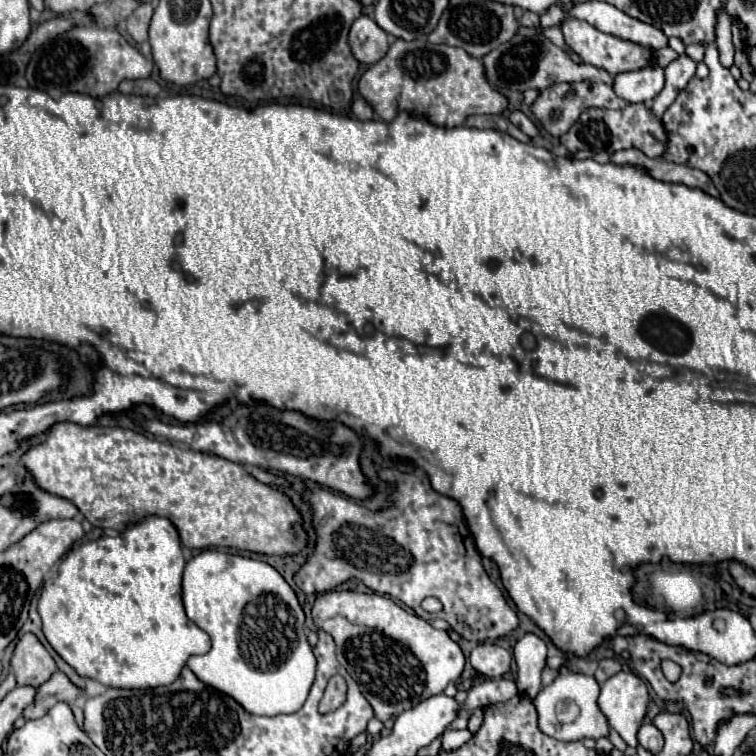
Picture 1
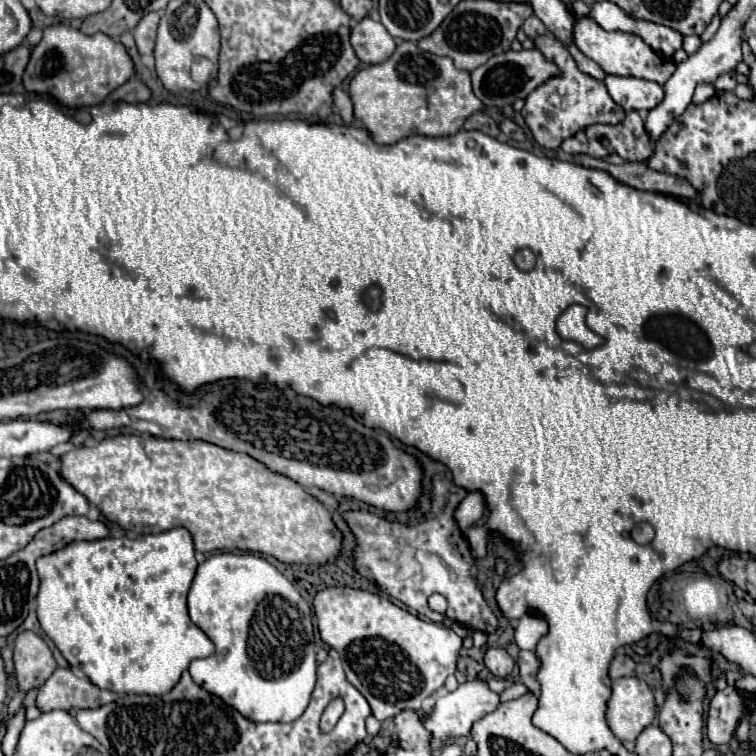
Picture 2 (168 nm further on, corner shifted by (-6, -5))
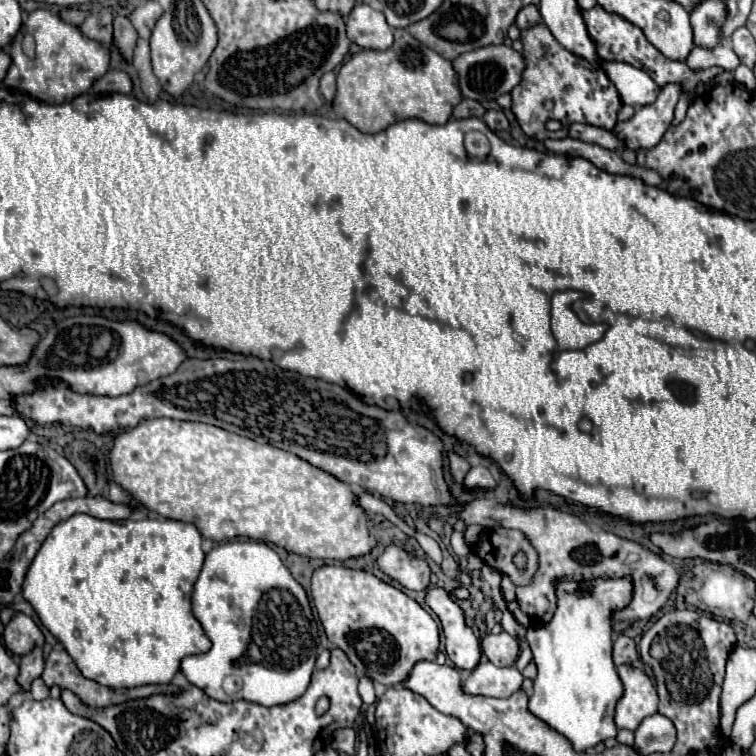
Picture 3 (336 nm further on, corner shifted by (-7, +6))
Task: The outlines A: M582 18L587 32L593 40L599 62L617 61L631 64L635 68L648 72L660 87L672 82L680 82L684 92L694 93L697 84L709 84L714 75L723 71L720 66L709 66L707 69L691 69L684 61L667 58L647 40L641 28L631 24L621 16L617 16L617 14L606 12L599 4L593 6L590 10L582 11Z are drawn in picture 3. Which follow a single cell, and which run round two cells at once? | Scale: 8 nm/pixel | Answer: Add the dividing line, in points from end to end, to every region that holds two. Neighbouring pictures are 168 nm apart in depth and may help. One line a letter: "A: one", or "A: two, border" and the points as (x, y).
A: one

